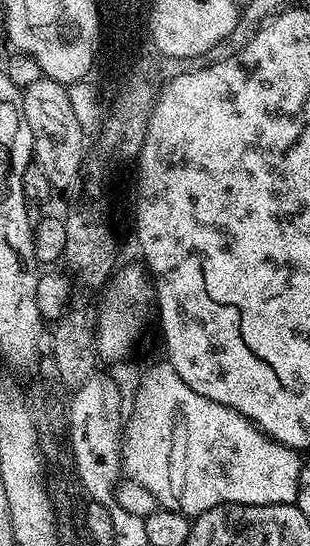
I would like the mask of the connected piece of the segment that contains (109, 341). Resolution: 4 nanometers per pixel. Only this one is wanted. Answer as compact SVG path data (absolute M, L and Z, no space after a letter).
M123 266L112 275L109 291L102 296L101 307L95 310L95 349L109 362L123 361L136 348L141 333L149 326L149 317L155 314L155 294L146 267Z

